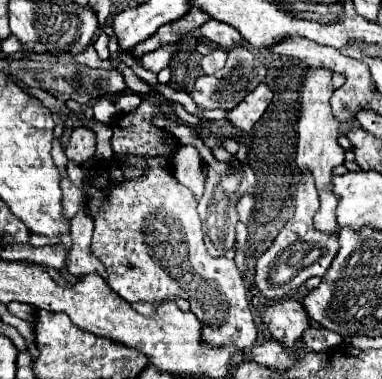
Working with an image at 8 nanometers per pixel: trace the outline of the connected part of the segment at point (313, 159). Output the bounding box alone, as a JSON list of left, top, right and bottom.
[296,70,346,232]

